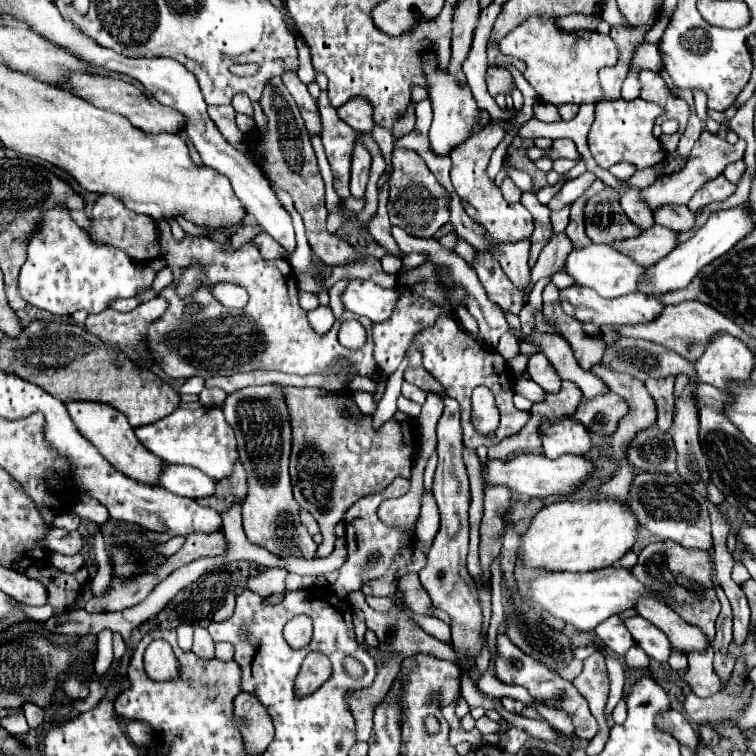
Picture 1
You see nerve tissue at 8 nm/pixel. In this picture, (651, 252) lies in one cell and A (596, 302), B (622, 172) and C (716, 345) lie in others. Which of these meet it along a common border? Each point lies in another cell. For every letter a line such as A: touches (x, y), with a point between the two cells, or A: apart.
A: apart
B: apart
C: apart

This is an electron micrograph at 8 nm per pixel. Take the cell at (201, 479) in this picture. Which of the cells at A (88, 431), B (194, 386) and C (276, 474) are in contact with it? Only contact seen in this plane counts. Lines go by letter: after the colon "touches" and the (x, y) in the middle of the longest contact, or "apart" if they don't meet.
A: touches (161, 474)
B: apart
C: apart

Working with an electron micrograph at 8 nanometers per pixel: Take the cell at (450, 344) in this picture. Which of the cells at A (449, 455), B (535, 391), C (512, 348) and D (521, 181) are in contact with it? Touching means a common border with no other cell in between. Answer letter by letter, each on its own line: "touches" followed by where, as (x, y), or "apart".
A: touches (460, 415)
B: touches (513, 386)
C: touches (502, 355)
D: apart

